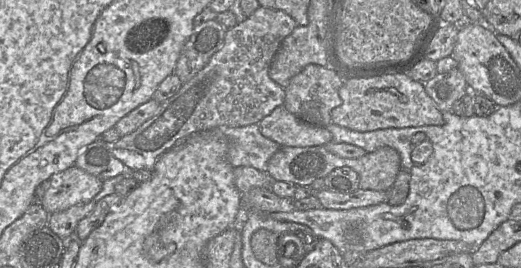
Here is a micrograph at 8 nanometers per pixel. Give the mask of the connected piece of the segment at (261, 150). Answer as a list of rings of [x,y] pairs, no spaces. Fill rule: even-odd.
[[[251,124],[247,126],[241,126],[241,127],[217,127],[207,131],[220,132],[227,138],[228,160],[234,168],[241,167],[241,166],[250,166],[259,171],[266,172],[268,161],[271,158],[271,156],[274,155],[281,147],[289,147],[289,146],[281,146],[275,141],[272,141],[271,139],[264,137],[260,132],[259,124]]]

